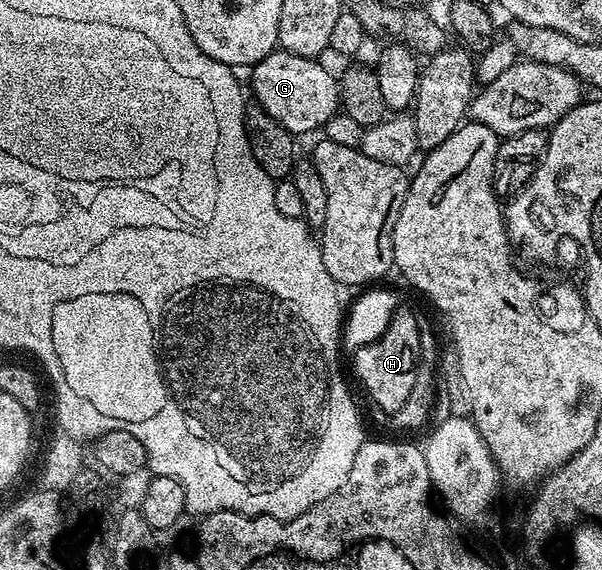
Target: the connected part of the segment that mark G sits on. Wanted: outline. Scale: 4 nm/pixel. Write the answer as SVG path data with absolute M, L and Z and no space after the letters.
M276 48L264 60L260 60L249 71L250 86L254 89L253 101L259 106L263 106L270 116L288 132L295 136L301 134L310 134L313 130L321 131L327 121L340 110L340 82L337 77L334 78L321 66L321 61L304 56L296 56L292 52Z

